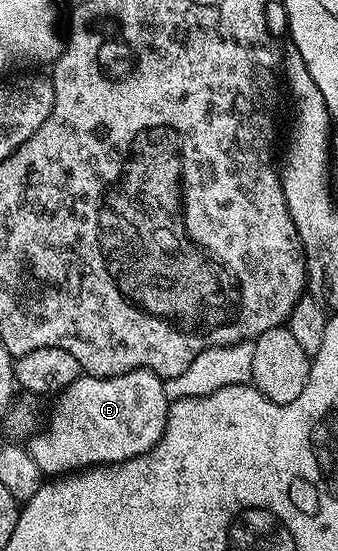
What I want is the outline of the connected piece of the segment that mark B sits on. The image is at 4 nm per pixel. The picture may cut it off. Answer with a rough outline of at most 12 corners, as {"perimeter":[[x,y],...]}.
{"perimeter":[[153,371],[81,374],[27,453],[48,477],[133,459],[168,420]]}

